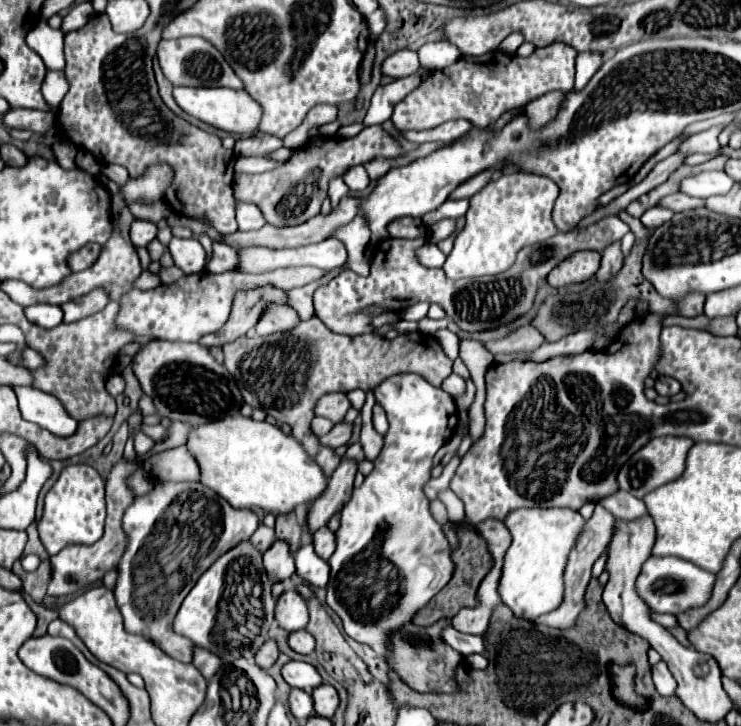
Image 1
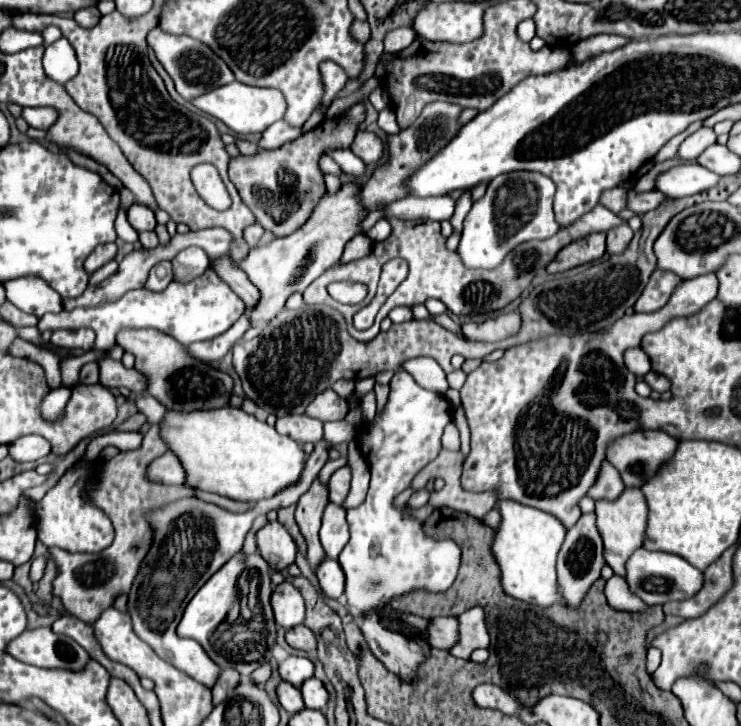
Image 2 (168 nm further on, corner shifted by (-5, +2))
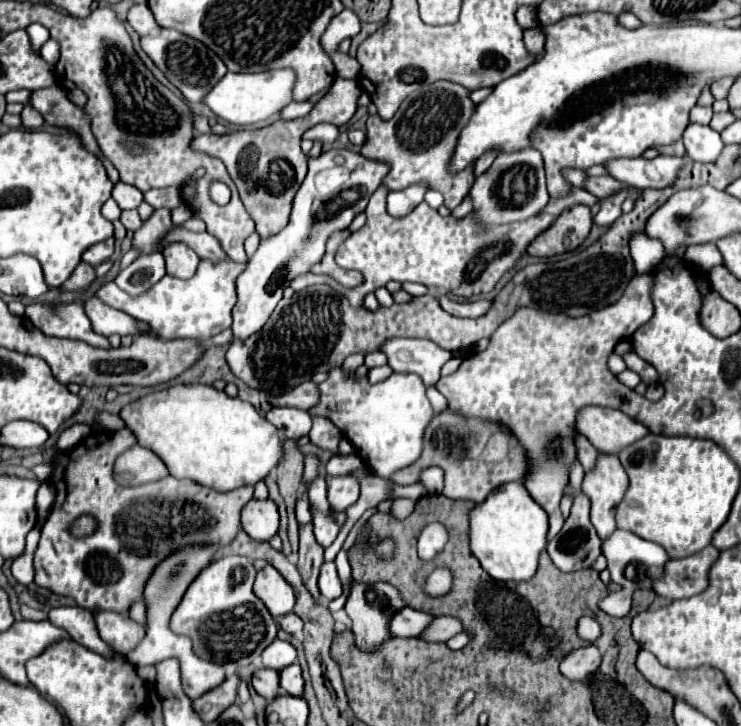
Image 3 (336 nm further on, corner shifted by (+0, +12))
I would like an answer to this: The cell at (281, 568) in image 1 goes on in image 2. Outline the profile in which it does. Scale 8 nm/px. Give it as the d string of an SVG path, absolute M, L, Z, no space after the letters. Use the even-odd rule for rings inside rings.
M274 520L256 532L256 546L260 556L276 570L286 570L296 556L296 544L286 528Z

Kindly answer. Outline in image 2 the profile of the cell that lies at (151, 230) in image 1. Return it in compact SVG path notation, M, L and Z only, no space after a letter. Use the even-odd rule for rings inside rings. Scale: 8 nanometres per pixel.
M134 202L130 208L128 208L128 222L134 230L154 230L156 226L156 218L154 218L154 212L148 208L148 206L140 206L138 202Z

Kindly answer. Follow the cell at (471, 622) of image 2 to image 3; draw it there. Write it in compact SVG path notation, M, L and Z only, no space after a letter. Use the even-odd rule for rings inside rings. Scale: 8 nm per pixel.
M439 616L439 618L435 618L435 624L431 624L431 628L427 628L427 632L423 632L421 638L427 642L447 642L449 638L453 638L461 632L465 632L465 626L459 618Z

